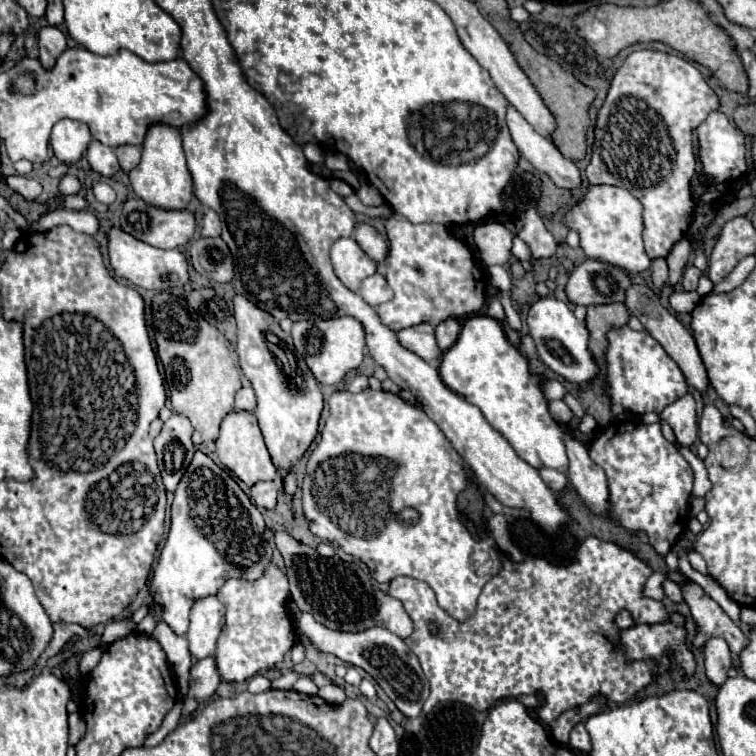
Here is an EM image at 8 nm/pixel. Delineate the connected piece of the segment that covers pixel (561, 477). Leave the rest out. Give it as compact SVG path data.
M541 468L541 478L545 480L545 484L549 488L553 488L557 494L561 494L565 488L567 488L567 476L563 472L557 472L557 470L549 470L549 468Z

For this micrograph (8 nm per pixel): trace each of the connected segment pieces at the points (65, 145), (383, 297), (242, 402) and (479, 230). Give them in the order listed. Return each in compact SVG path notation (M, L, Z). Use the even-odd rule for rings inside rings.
M69 118L59 120L53 126L53 132L49 138L55 158L65 164L77 162L83 156L89 142L91 142L89 126L83 122L77 122L77 120L69 120Z
M375 272L373 276L365 278L359 288L359 294L371 306L379 306L379 304L393 298L393 290L389 288L389 284L381 272Z
M245 384L245 386L237 392L237 396L235 396L235 410L253 412L255 406L257 406L257 402L255 402L255 392L253 392L253 388L251 388L249 384Z
M487 222L475 228L475 244L481 252L481 260L491 264L507 264L511 260L513 234L499 222Z

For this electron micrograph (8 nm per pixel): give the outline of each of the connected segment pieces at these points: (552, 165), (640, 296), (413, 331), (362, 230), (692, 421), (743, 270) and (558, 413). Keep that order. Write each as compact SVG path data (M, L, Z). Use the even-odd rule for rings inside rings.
M509 106L507 110L507 126L523 158L529 160L539 172L545 172L559 188L573 190L581 186L581 172L577 164L563 158L557 146L537 134L533 126L513 106Z
M633 284L633 286L629 286L629 290L625 292L625 296L627 296L627 298L625 298L627 310L629 310L635 318L639 318L639 322L645 326L645 330L647 330L647 332L665 348L665 352L679 364L679 368L683 370L683 374L685 374L685 378L687 378L687 382L689 382L689 386L693 386L693 388L697 388L699 392L703 392L703 390L707 388L709 380L707 380L707 370L705 370L705 366L703 366L703 362L701 362L701 356L699 356L699 350L697 350L697 344L695 344L693 334L677 320L675 314L671 314L667 308L661 306L659 296L657 296L651 288L641 286L641 284Z
M417 324L417 326L405 328L397 332L397 336L405 348L409 348L411 352L415 352L417 356L421 356L427 362L437 360L441 356L441 350L435 340L435 328L429 324Z
M359 224L357 230L355 230L355 240L367 252L369 258L373 258L381 266L385 264L387 244L385 244L385 240L381 238L381 234L371 224Z
M691 394L681 396L677 402L661 412L661 418L673 428L675 438L683 446L691 446L697 440L697 414Z
M753 256L741 260L741 262L737 264L737 268L735 268L723 282L719 282L719 284L715 286L715 290L712 290L711 293L726 293L729 292L729 290L735 290L737 286L741 286L741 282L745 282L745 278L749 276L749 272L751 272L753 268L755 268L755 258L753 258Z
M555 400L555 402L549 402L549 412L553 416L553 420L561 422L561 424L567 424L571 420L571 410L569 406L563 402L563 400Z

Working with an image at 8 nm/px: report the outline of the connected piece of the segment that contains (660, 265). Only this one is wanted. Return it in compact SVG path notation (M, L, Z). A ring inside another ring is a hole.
M653 258L653 284L657 288L663 288L667 282L667 262L663 258Z

